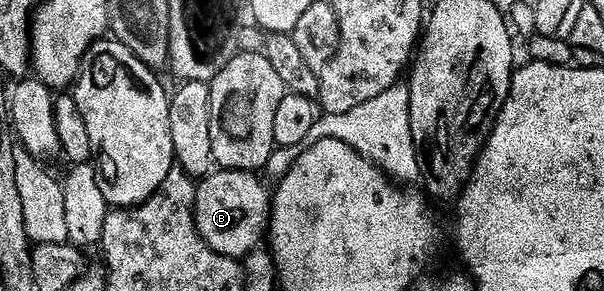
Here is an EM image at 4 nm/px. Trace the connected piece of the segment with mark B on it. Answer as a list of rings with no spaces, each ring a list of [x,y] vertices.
[[[219,169],[204,176],[196,186],[195,224],[199,236],[221,256],[242,260],[268,234],[273,195],[259,178],[256,172]]]

